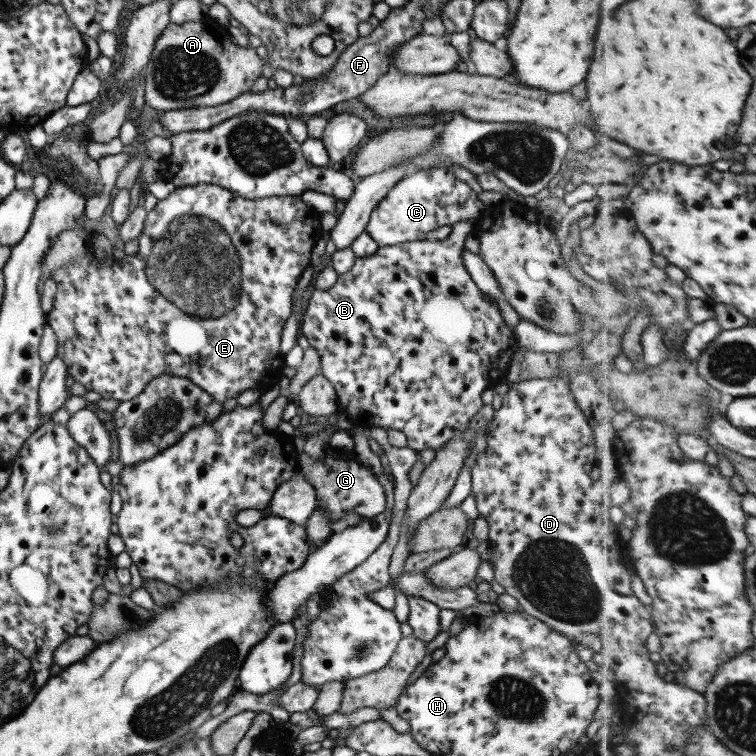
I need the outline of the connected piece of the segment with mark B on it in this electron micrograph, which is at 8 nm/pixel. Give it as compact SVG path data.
M465 220L462 222L457 222L453 224L451 233L444 240L415 240L412 242L397 244L389 247L378 247L377 251L369 257L364 258L355 258L354 263L351 265L351 269L344 274L338 276L337 281L331 288L328 290L317 290L314 289L307 300L306 306L304 306L305 310L302 310L302 314L299 316L299 335L305 336L307 338L307 342L309 343L309 347L314 349L314 352L318 355L318 359L320 362L320 375L323 378L329 380L332 383L333 388L335 390L336 398L337 398L337 408L336 412L341 412L341 414L345 414L347 416L347 420L351 422L352 426L361 426L361 428L383 428L385 430L399 430L406 436L406 446L412 448L413 450L427 450L427 448L431 448L431 450L437 451L445 442L449 442L453 436L457 436L457 434L461 434L465 428L467 428L467 424L469 424L471 418L477 414L479 408L483 405L481 403L481 398L479 395L482 390L485 388L493 388L498 383L505 381L505 365L507 361L511 358L512 352L517 352L519 349L516 344L516 338L513 334L513 327L507 325L501 314L499 313L499 308L497 307L497 303L485 300L485 297L481 297L482 292L476 288L476 285L471 281L469 274L465 268L465 264L463 264L462 252L464 250L463 244L465 238L469 232L474 232L475 220Z

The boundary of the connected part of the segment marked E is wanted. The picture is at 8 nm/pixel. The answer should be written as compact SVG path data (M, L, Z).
M199 183L175 187L155 207L146 212L144 226L138 237L137 253L124 255L120 261L97 260L93 253L88 252L85 260L75 259L66 268L52 273L51 280L56 286L53 306L46 314L46 326L51 327L57 340L57 356L67 365L67 376L70 382L82 384L87 391L99 393L99 396L123 402L137 396L151 378L161 374L186 378L206 392L213 399L222 403L227 398L236 397L243 390L254 388L263 393L277 384L284 367L279 351L281 328L291 310L291 294L296 287L299 276L311 262L311 250L324 234L320 228L321 214L310 208L297 195L243 198L229 189L216 184Z

